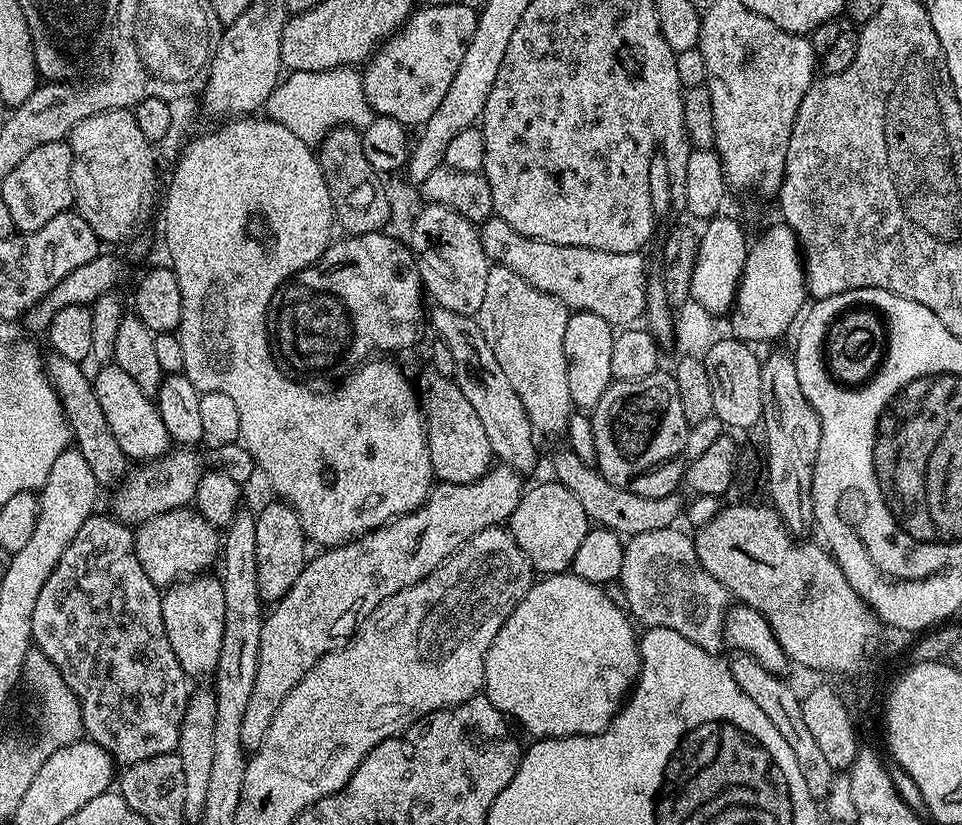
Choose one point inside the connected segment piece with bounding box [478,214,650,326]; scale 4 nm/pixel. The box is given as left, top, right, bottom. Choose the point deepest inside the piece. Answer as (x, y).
(614, 286)

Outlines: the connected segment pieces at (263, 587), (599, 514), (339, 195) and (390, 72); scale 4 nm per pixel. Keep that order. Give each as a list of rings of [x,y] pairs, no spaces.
[[[275,503],[268,504],[261,512],[255,513],[254,554],[258,554],[258,590],[261,601],[264,602],[268,600],[275,602],[283,598],[290,590],[290,586],[298,582],[298,574],[302,574],[304,565],[310,556],[309,545],[306,543],[298,514],[289,504]]]
[[[561,450],[552,460],[552,468],[556,471],[555,479],[574,498],[578,498],[582,510],[586,510],[589,521],[593,525],[601,528],[609,528],[610,531],[627,538],[646,534],[650,530],[662,530],[673,527],[677,523],[676,519],[683,517],[686,512],[686,500],[680,494],[663,496],[662,498],[642,498],[638,494],[630,494],[610,482],[593,465],[583,464],[578,458],[578,454]]]
[[[341,126],[330,130],[318,145],[320,169],[324,172],[330,190],[335,223],[341,233],[361,236],[387,229],[392,216],[392,204],[384,189],[381,173],[375,172],[362,154],[360,132],[353,127]]]
[[[464,2],[454,6],[424,6],[413,11],[408,21],[393,32],[363,65],[364,92],[375,115],[394,118],[406,126],[424,125],[430,114],[438,110],[442,98],[446,98],[446,90],[450,90],[450,82],[454,82],[454,74],[458,74],[458,66],[462,66],[466,46],[476,29],[477,15],[477,9]]]

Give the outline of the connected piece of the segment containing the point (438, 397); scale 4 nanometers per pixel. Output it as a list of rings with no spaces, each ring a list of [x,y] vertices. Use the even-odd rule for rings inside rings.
[[[427,370],[418,380],[418,399],[426,417],[428,434],[428,453],[432,475],[442,484],[469,484],[482,478],[493,467],[494,457],[490,438],[486,438],[486,430],[478,414],[474,414],[474,406],[464,397],[455,379]]]

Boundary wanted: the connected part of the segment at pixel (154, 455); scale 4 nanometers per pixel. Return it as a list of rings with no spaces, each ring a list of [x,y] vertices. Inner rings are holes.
[[[115,362],[105,364],[98,368],[91,377],[94,394],[98,394],[98,402],[102,405],[102,414],[106,414],[106,423],[114,433],[118,446],[122,446],[122,454],[129,461],[143,462],[146,460],[159,460],[170,448],[170,437],[166,426],[162,423],[160,412],[156,408],[155,399],[149,393],[143,392]]]

